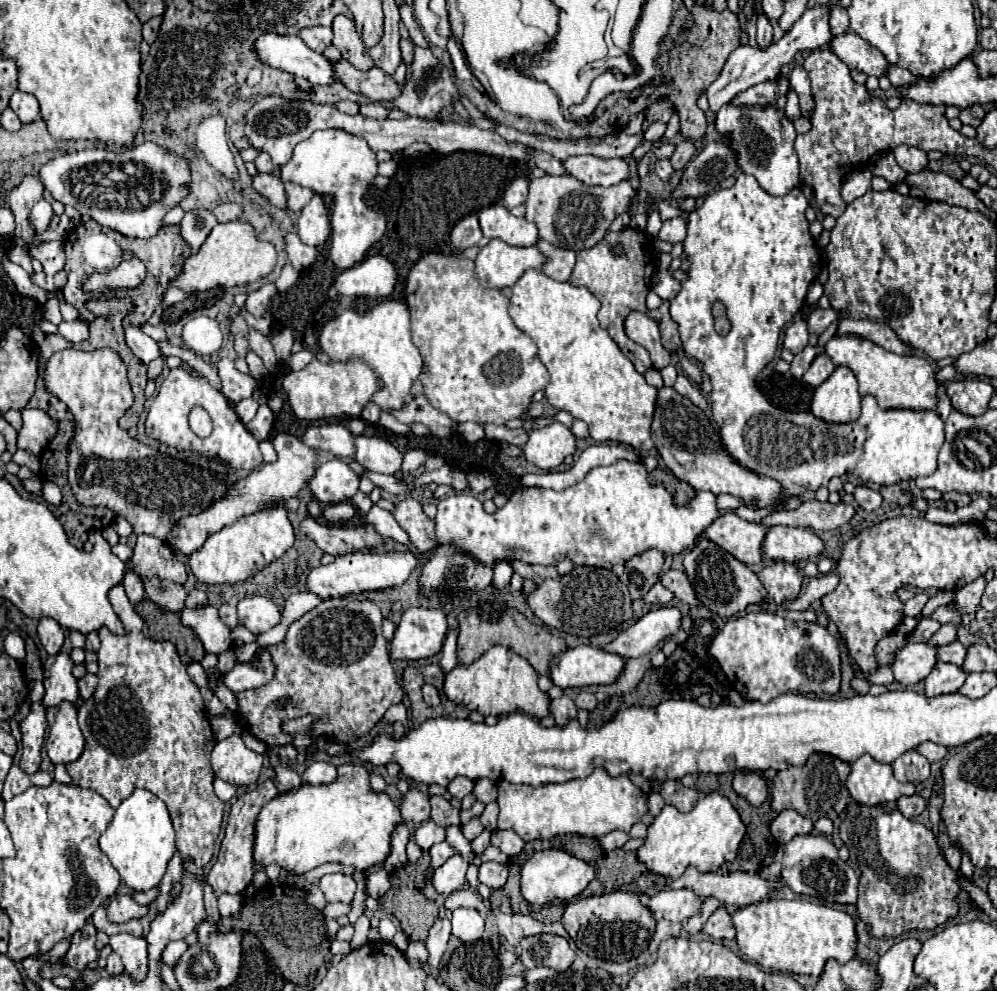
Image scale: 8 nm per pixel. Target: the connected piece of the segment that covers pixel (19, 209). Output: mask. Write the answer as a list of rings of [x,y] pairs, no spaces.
[[[24,176],[22,182],[10,190],[8,206],[16,216],[16,236],[22,240],[28,240],[34,236],[34,230],[28,222],[28,214],[32,206],[42,198],[42,192],[44,188],[40,186],[40,180],[36,176]]]

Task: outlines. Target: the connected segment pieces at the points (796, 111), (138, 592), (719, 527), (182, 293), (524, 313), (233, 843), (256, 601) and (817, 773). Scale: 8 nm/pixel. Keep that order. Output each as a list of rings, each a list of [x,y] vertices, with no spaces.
[[[790,90],[788,92],[788,98],[786,98],[786,114],[788,114],[788,118],[792,118],[792,120],[796,120],[796,118],[800,118],[800,106],[798,106],[798,96],[796,96],[796,92],[794,90]]]
[[[128,570],[126,572],[126,576],[124,576],[124,588],[126,588],[126,594],[128,594],[128,600],[132,602],[132,604],[136,604],[136,602],[140,602],[144,596],[146,596],[146,592],[144,592],[144,586],[142,586],[142,582],[140,582],[140,578],[132,572],[132,570]]]
[[[724,512],[706,530],[704,536],[728,550],[734,558],[744,564],[762,562],[762,542],[768,526],[758,522],[746,522],[734,512]]]
[[[170,286],[170,288],[168,288],[168,292],[164,294],[162,308],[168,308],[168,306],[172,306],[172,304],[176,304],[176,302],[184,300],[184,298],[188,298],[188,296],[190,296],[190,294],[188,294],[186,290],[182,290],[182,288],[178,288],[178,286]]]
[[[526,270],[512,288],[508,310],[514,324],[538,344],[538,358],[544,362],[544,366],[550,372],[550,382],[546,386],[546,400],[554,410],[568,410],[574,418],[584,420],[590,428],[590,436],[596,442],[614,440],[628,444],[634,450],[646,450],[646,452],[654,448],[650,424],[654,416],[658,390],[646,384],[644,376],[636,372],[634,364],[620,352],[616,342],[598,324],[600,302],[588,288],[580,288],[570,282],[558,282],[540,270]]]
[[[256,786],[256,790],[250,790],[242,796],[238,796],[238,800],[232,804],[232,812],[230,812],[230,818],[228,818],[226,836],[222,840],[218,860],[210,868],[210,874],[208,874],[208,882],[214,888],[216,896],[220,896],[224,892],[240,894],[252,882],[252,874],[254,874],[254,858],[252,858],[252,852],[254,852],[254,826],[256,826],[256,818],[260,814],[262,806],[264,806],[264,788],[262,786]]]
[[[248,596],[236,604],[238,624],[248,628],[252,634],[262,634],[280,624],[280,608],[264,596]]]
[[[812,754],[804,766],[790,766],[776,774],[776,778],[772,780],[772,808],[776,812],[794,808],[814,822],[822,816],[836,820],[850,802],[850,792],[846,788],[848,774],[848,762],[830,754]]]

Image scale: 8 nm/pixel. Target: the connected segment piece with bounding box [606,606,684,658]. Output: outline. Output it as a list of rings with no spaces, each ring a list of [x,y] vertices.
[[[670,606],[650,610],[638,622],[634,622],[628,630],[620,632],[620,636],[606,646],[608,652],[620,654],[622,658],[638,658],[648,654],[658,642],[674,636],[680,630],[684,612]]]

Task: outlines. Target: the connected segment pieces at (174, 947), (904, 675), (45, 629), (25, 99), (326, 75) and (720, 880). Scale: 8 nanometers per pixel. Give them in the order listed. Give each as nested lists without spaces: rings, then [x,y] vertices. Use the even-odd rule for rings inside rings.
[[[176,940],[176,942],[168,942],[166,948],[162,950],[162,958],[168,966],[172,966],[172,962],[176,962],[176,958],[180,958],[180,954],[186,952],[186,942],[184,940]]]
[[[908,642],[904,648],[896,650],[894,662],[890,664],[894,680],[904,686],[914,686],[924,680],[936,664],[936,648],[928,644]]]
[[[42,618],[38,624],[38,638],[48,654],[58,654],[64,644],[64,632],[52,618]]]
[[[16,90],[12,100],[10,100],[10,108],[16,112],[16,116],[28,124],[28,122],[34,122],[38,116],[40,116],[40,106],[38,106],[38,100],[32,96],[32,94],[26,94],[26,92],[20,92]]]
[[[268,32],[256,38],[252,50],[258,54],[262,64],[302,76],[312,84],[334,82],[332,70],[328,70],[328,60],[304,46],[298,36]]]
[[[694,866],[686,870],[684,876],[670,880],[666,890],[674,888],[692,888],[696,894],[714,896],[722,904],[736,904],[736,906],[746,906],[754,904],[758,900],[764,900],[780,886],[778,882],[768,882],[762,880],[758,874],[746,874],[746,872],[730,872],[730,874],[700,874]]]

